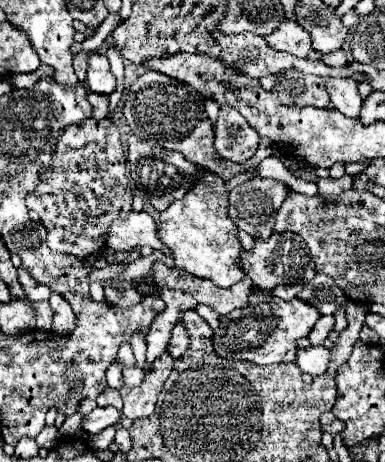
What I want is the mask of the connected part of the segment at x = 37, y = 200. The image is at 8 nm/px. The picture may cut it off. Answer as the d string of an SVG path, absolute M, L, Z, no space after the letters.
M88 118L80 124L70 124L56 146L54 162L44 170L42 182L28 196L26 206L40 214L40 222L48 228L48 246L58 252L66 252L72 256L90 256L104 248L104 232L108 232L108 224L112 220L122 218L132 210L132 190L126 178L126 158L122 150L120 132L110 118L94 120Z

